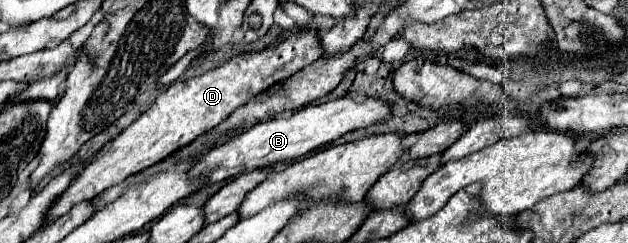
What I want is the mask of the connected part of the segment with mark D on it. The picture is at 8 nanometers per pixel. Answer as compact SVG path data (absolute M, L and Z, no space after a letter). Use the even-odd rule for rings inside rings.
M308 30L308 32L292 34L288 40L284 40L272 50L238 54L228 62L224 62L222 66L198 78L190 78L186 82L180 82L180 80L174 82L156 98L156 102L136 122L132 122L126 130L122 130L90 162L82 166L82 170L76 174L70 186L48 208L48 214L44 214L46 224L66 214L74 204L86 202L88 198L92 198L92 194L100 194L100 190L120 184L124 178L136 172L142 172L144 168L164 160L180 146L192 142L202 132L224 122L236 108L246 104L258 92L266 90L278 80L286 80L294 76L302 68L316 62L320 54L322 50L320 50L318 34L314 30Z

